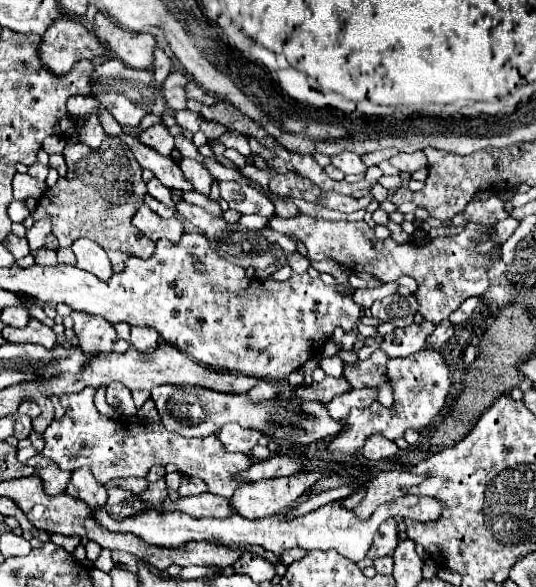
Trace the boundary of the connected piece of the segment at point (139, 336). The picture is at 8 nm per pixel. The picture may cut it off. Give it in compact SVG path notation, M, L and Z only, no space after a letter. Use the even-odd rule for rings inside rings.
M132 327L130 331L130 343L142 351L142 353L152 353L152 349L156 349L158 345L158 333L156 329L148 329L148 327Z

